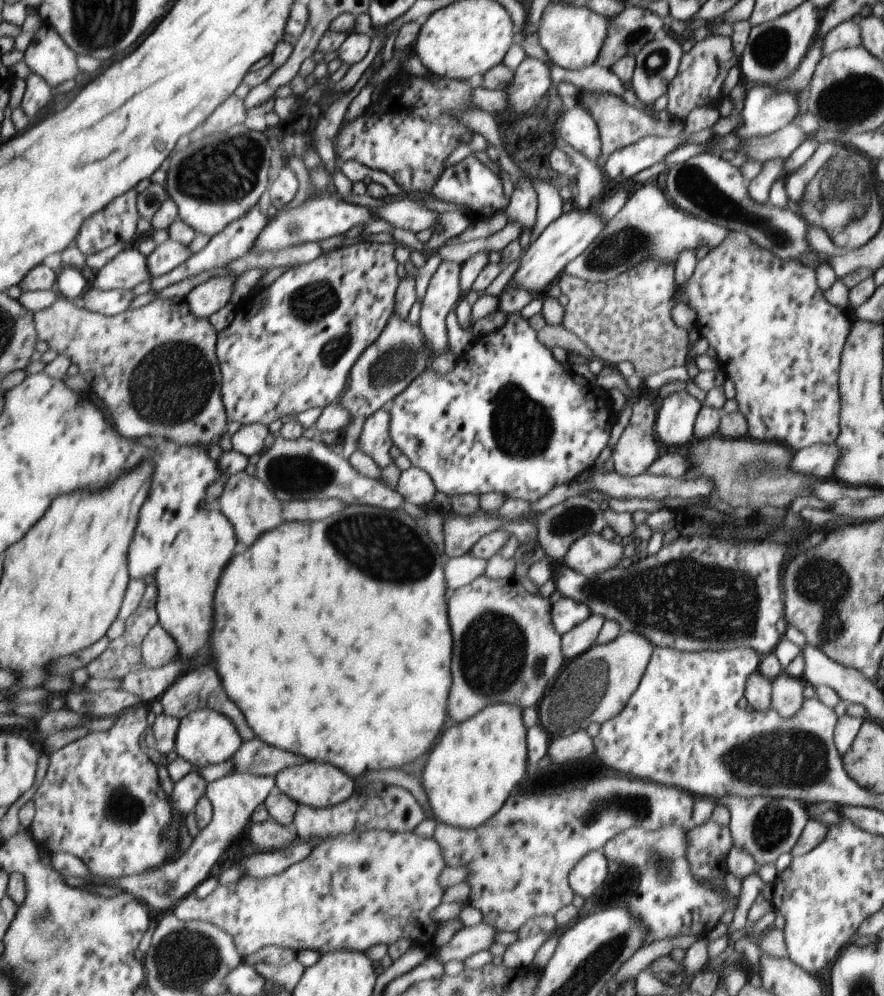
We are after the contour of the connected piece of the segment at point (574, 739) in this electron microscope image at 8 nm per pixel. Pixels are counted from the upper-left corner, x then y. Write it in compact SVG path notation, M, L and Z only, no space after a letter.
M585 729L572 732L571 736L554 738L547 746L547 754L551 763L561 763L575 758L589 757L593 752L594 739L587 735Z

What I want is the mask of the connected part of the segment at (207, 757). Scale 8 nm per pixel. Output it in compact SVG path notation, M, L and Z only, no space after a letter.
M204 707L180 719L180 722L176 740L177 756L191 762L196 769L225 762L233 758L243 746L243 738L237 726L227 716L215 710Z

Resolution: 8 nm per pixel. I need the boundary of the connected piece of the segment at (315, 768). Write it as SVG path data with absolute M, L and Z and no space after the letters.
M311 761L287 767L276 776L276 784L300 805L315 808L327 808L341 804L350 799L355 792L354 779L347 772L335 764L323 761Z

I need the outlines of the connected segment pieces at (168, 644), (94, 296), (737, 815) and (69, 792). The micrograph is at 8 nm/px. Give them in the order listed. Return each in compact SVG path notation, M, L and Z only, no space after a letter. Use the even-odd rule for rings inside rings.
M157 623L143 641L143 658L147 667L161 668L180 656L179 644L165 627Z
M89 287L81 297L79 303L91 312L98 312L105 316L117 316L131 308L135 300L133 290L97 290Z
M729 795L725 798L713 799L713 804L717 806L721 804L727 808L732 846L749 852L757 867L773 864L781 854L790 852L798 842L801 830L806 826L805 822L808 822L805 810L801 808L800 802L795 802L795 799Z
M140 703L118 716L111 730L91 731L89 736L49 754L49 766L42 784L33 795L34 817L29 829L39 849L46 854L71 852L81 858L91 872L99 876L119 878L139 874L161 866L175 852L175 844L161 842L165 828L173 820L173 810L167 792L159 780L159 770L147 752L141 748L141 734L149 728L148 704ZM103 808L105 818L97 820L95 812Z

